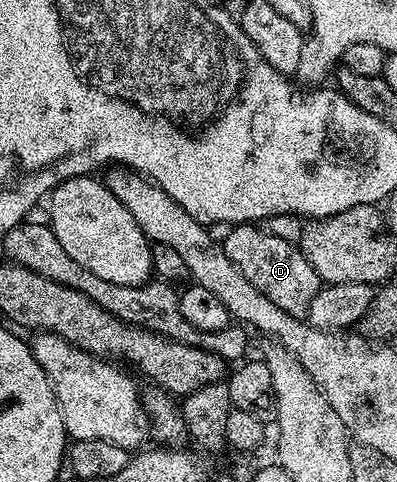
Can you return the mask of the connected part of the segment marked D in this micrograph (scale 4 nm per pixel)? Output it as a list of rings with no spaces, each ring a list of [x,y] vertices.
[[[239,224],[228,229],[223,243],[223,251],[229,256],[229,261],[241,271],[243,278],[255,286],[279,310],[301,318],[306,315],[311,298],[323,287],[319,274],[307,262],[296,243],[273,236],[268,230],[259,229],[253,224]]]

